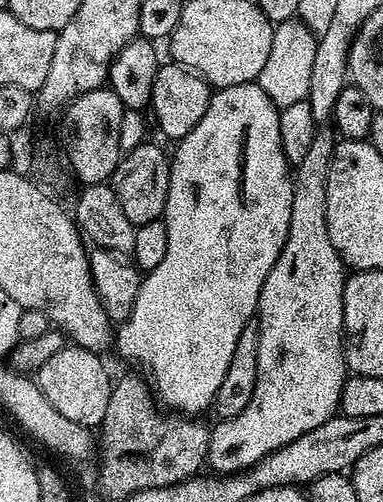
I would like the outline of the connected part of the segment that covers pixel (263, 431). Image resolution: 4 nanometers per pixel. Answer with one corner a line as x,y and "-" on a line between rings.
320,128
313,139
313,147
309,147
309,155
305,155
305,159
301,159
301,163
294,166
295,186
293,211
289,215
289,235
285,239
281,255
277,255
277,263
273,263
273,271
269,271
265,279
265,287
261,287
259,292
259,346
253,395
245,411
235,417
220,420
220,425
211,429
206,464
212,465
216,474
241,473
257,464
265,455
293,443
293,439
301,439
301,435
313,431
313,427
321,427
321,423
339,413
341,391
349,376
349,370
343,336
345,266
343,258
333,247
333,239
329,239
327,226
327,176
331,166
331,153
336,144
336,134
330,128

